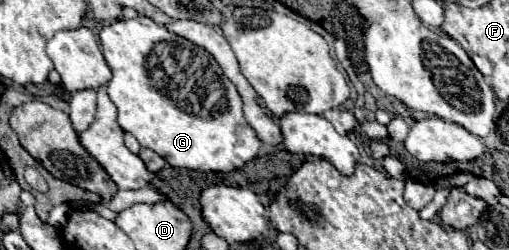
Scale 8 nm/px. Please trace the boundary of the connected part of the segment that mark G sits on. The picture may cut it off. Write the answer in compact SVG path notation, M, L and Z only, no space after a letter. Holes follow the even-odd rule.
M149 17L121 19L107 25L99 33L101 49L105 49L107 65L113 73L109 81L109 97L117 107L117 121L123 131L137 137L141 147L159 153L171 167L185 167L193 171L215 171L229 173L245 167L259 155L263 141L257 137L253 127L243 115L243 103L237 87L223 75L217 61L199 45L169 33ZM169 41L169 43L159 43ZM217 75L225 89L229 89L229 107L221 115L207 118L192 114L189 101L173 99L171 89L181 91L183 85L193 85L199 79L211 79ZM169 97L169 99L165 99ZM173 103L177 107L173 107Z

